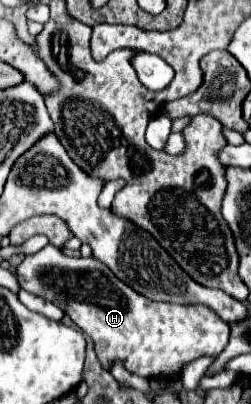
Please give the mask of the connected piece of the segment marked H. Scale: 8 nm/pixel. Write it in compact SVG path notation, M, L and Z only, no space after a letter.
M53 244L27 256L17 268L17 278L23 290L53 300L53 304L61 306L63 312L91 336L97 358L105 370L121 362L137 376L175 380L189 362L201 356L217 356L229 340L229 326L209 306L153 302L123 284L97 258L67 256Z

